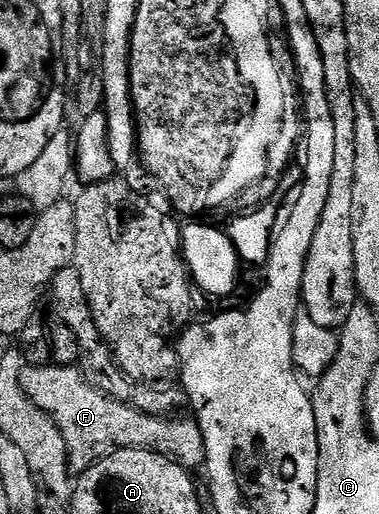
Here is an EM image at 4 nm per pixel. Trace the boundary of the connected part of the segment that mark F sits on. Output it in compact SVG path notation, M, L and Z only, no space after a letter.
M27 365L20 375L20 384L28 400L60 428L70 457L70 469L75 475L82 474L116 450L147 450L191 472L197 471L197 466L199 469L206 461L204 436L193 417L182 419L182 416L145 414L143 410L102 393L81 369L74 366Z

